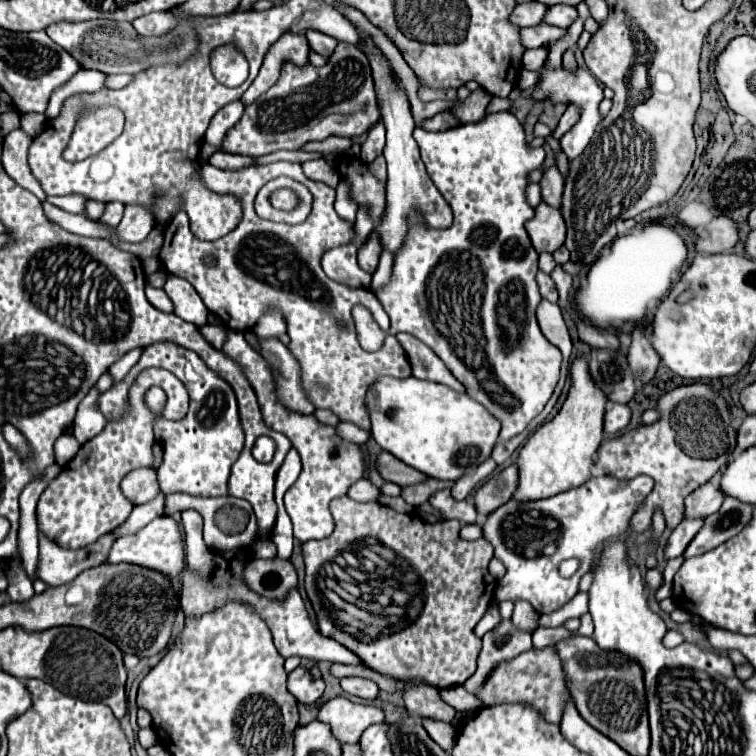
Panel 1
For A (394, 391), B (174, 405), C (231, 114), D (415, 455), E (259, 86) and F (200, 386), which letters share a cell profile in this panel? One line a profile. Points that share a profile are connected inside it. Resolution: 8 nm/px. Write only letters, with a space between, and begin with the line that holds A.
A D
B
C
E
F

